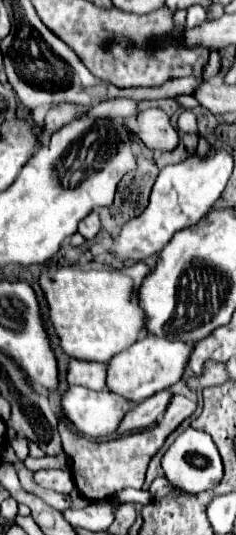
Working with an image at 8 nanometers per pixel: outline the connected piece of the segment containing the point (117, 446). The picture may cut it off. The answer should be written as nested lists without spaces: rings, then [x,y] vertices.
[[[174,394],[171,399],[171,405],[167,405],[165,415],[161,417],[161,421],[155,423],[155,427],[151,429],[143,429],[139,433],[131,433],[113,441],[89,441],[81,435],[77,435],[75,431],[71,431],[71,427],[65,421],[59,421],[59,435],[61,435],[61,443],[63,443],[63,451],[67,453],[67,457],[71,459],[73,465],[73,477],[75,473],[80,473],[84,481],[85,487],[82,493],[89,493],[89,499],[99,501],[99,499],[109,499],[115,491],[121,491],[125,487],[135,487],[141,489],[143,481],[145,481],[145,471],[147,471],[147,463],[149,459],[155,455],[157,449],[161,449],[161,445],[165,443],[167,435],[189,415],[193,415],[196,410],[196,403],[181,394]]]

